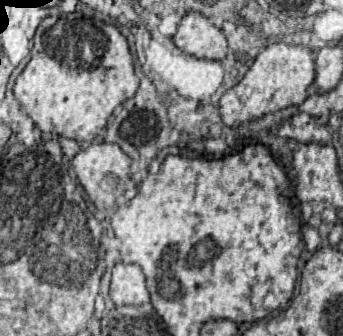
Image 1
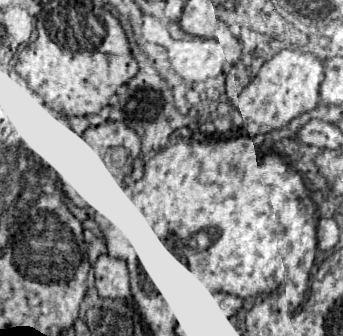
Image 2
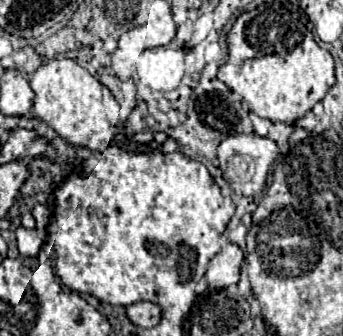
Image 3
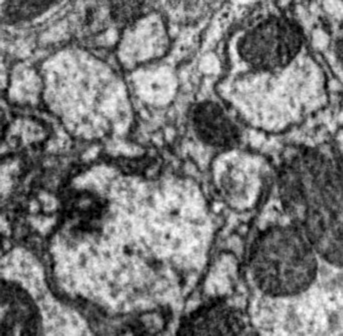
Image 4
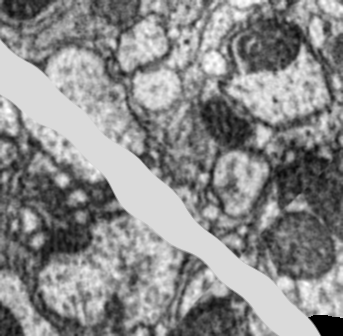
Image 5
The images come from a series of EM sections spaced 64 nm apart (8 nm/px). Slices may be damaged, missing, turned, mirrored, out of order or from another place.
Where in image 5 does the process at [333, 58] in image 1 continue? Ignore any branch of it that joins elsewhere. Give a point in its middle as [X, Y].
[2, 117]

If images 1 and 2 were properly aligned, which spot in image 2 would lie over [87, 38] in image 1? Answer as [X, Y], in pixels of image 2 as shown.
[87, 22]

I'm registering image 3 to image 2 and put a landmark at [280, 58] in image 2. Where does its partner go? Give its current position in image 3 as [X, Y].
[70, 67]

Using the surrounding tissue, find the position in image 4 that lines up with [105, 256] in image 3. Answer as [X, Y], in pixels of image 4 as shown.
[99, 270]

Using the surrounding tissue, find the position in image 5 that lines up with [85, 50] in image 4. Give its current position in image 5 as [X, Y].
[87, 48]

